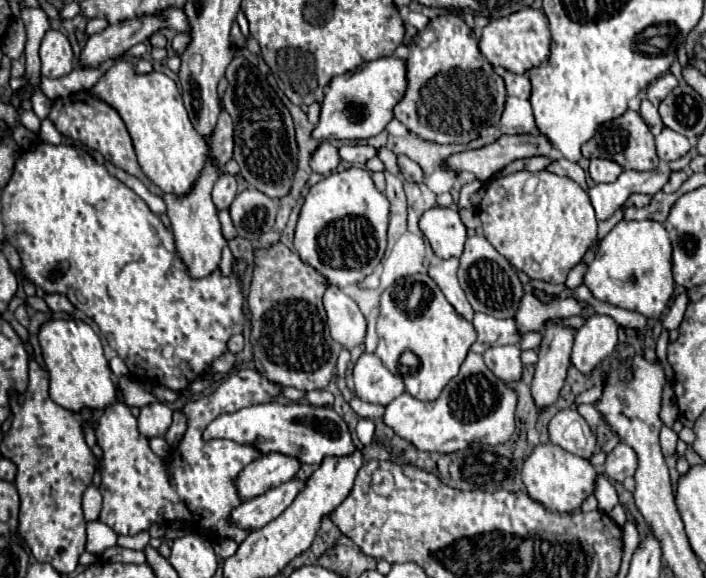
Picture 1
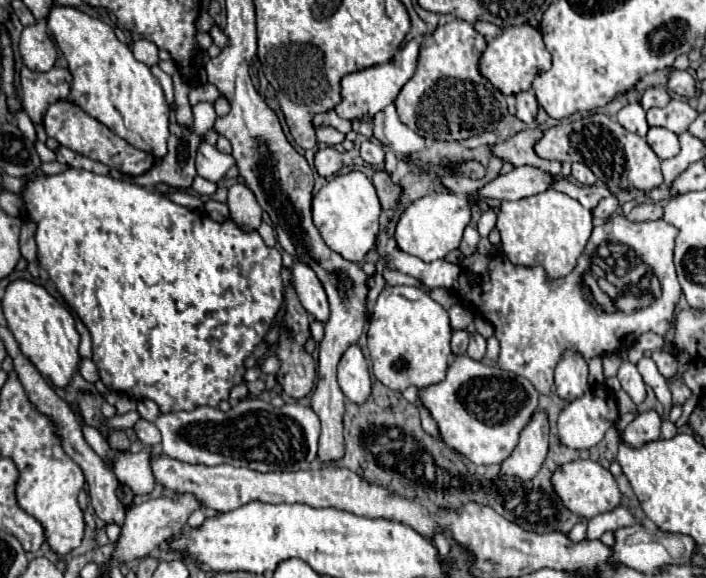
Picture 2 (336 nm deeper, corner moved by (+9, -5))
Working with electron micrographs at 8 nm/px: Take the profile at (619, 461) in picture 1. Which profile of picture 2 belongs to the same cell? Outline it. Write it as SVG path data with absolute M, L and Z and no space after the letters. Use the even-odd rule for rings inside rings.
M651 410L637 414L637 418L621 432L621 442L631 448L641 448L649 440L659 438L659 428L661 428L661 418L657 412Z

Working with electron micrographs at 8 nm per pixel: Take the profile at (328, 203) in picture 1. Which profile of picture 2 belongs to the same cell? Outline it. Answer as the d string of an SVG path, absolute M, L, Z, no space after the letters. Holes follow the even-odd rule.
M347 172L333 176L315 196L313 196L313 222L325 240L325 244L341 254L345 260L351 262L363 262L365 254L375 246L377 234L379 234L379 212L381 204L375 192L375 186L371 180L359 172Z

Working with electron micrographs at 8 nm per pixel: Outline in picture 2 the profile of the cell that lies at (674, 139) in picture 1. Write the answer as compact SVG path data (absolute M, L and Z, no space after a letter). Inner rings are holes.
M649 128L649 132L647 132L647 144L651 144L653 152L661 160L667 160L667 158L679 154L679 140L667 128Z

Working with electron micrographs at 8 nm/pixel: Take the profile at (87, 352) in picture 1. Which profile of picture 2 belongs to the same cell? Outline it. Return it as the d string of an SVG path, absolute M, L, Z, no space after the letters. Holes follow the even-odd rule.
M27 280L11 282L3 296L3 312L19 342L21 352L35 364L35 368L59 388L65 388L79 368L79 332L75 330L75 320L69 310L59 304L43 286Z

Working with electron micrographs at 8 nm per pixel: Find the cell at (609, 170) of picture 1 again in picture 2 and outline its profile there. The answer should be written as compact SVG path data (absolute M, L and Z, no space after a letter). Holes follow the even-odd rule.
M575 162L573 164L573 172L571 172L581 184L595 184L597 182L597 178L595 178L595 174L585 166L585 164L581 164L581 162Z

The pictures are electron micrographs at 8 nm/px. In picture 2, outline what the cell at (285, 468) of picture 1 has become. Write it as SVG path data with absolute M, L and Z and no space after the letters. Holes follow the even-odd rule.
M179 494L163 496L157 500L151 498L151 500L135 506L135 508L129 508L125 524L121 528L119 542L115 546L115 558L119 562L127 562L127 560L149 556L149 552L157 544L169 540L171 536L177 536L181 532L181 528L187 524L187 518L195 510L201 510L201 508L203 508L203 504L199 504L199 500L195 500L195 496L179 496Z

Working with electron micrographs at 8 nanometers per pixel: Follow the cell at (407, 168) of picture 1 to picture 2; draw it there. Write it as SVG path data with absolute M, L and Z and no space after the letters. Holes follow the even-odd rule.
M367 140L361 144L361 158L371 166L381 166L385 162L385 150L381 144Z

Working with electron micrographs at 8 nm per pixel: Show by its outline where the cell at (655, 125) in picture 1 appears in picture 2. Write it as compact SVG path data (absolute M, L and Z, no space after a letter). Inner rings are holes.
M629 102L627 106L623 106L617 114L617 122L623 124L623 128L627 128L633 134L639 134L645 138L649 126L645 120L645 110L639 102Z

